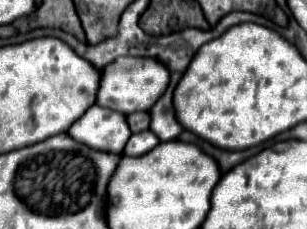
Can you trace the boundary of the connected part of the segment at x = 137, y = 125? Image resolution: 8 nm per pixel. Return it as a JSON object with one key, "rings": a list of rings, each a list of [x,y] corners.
{"rings":[[[131,113],[131,117],[127,117],[127,123],[129,123],[133,133],[149,129],[149,121],[151,121],[149,113]]]}

